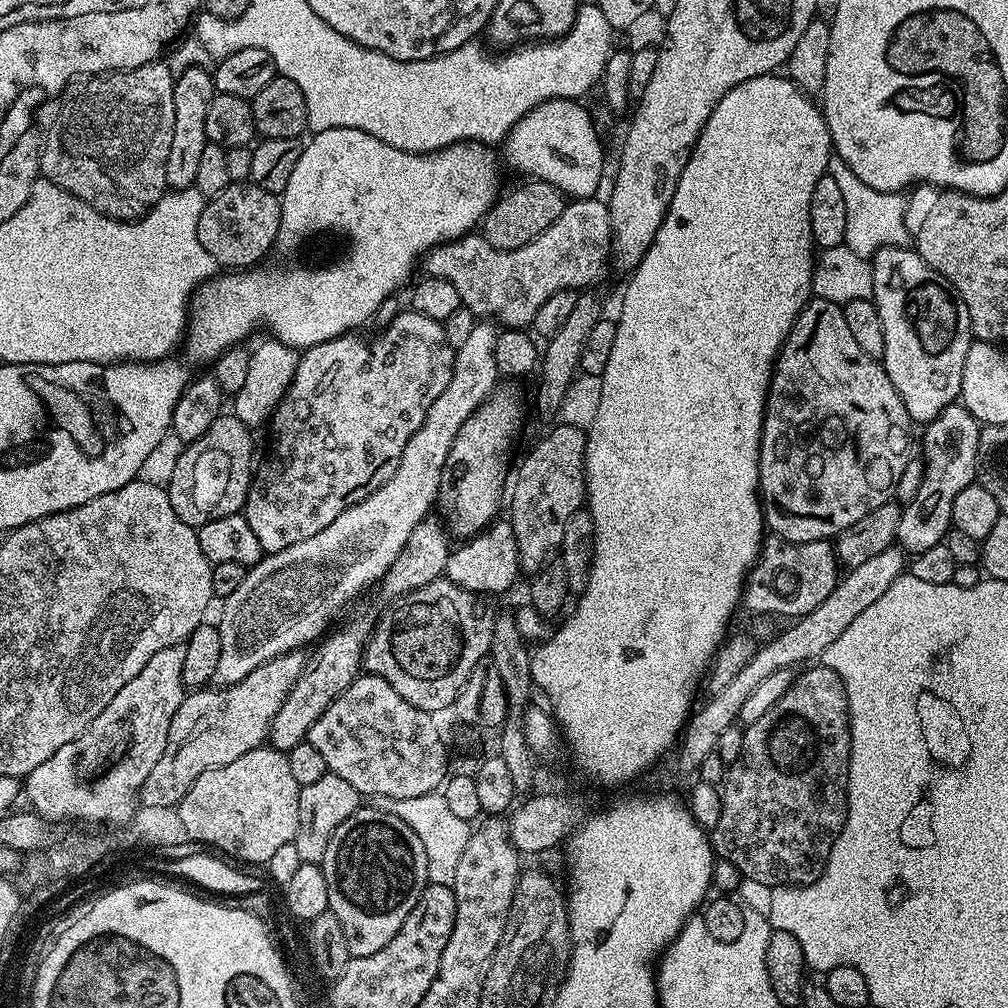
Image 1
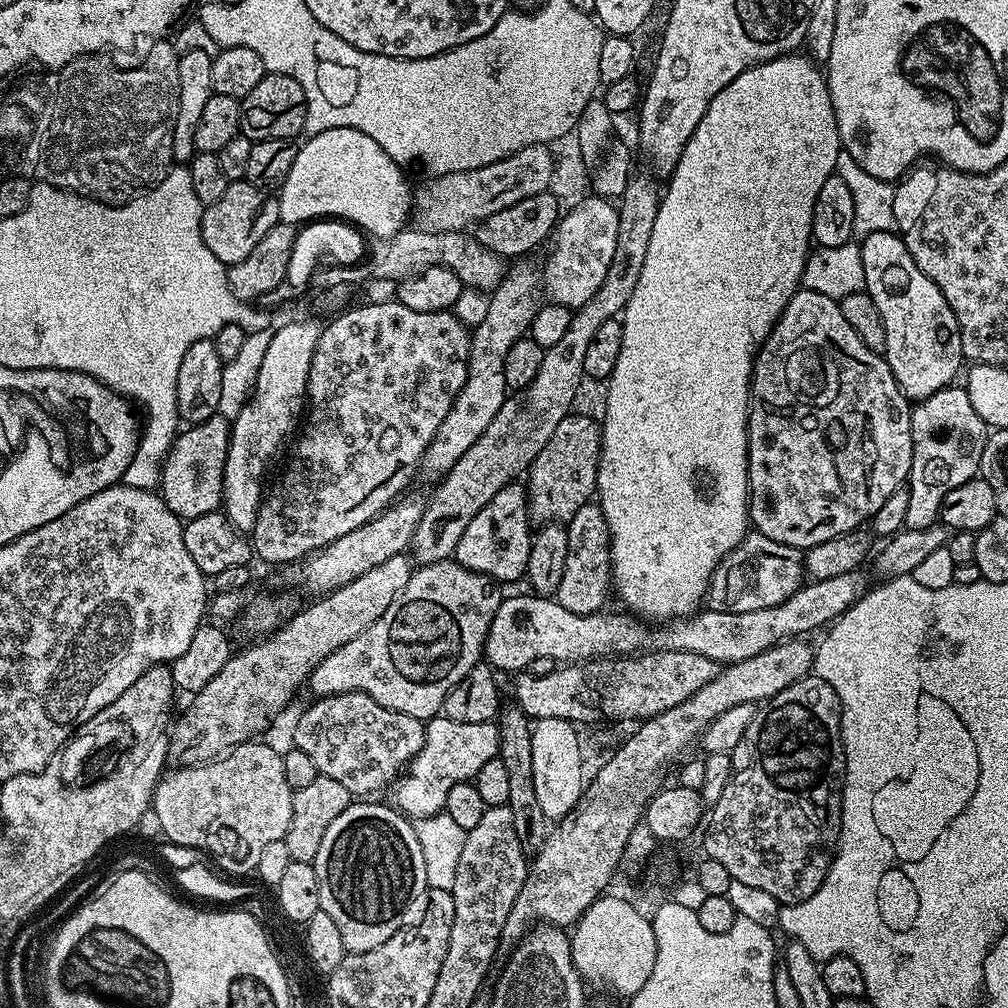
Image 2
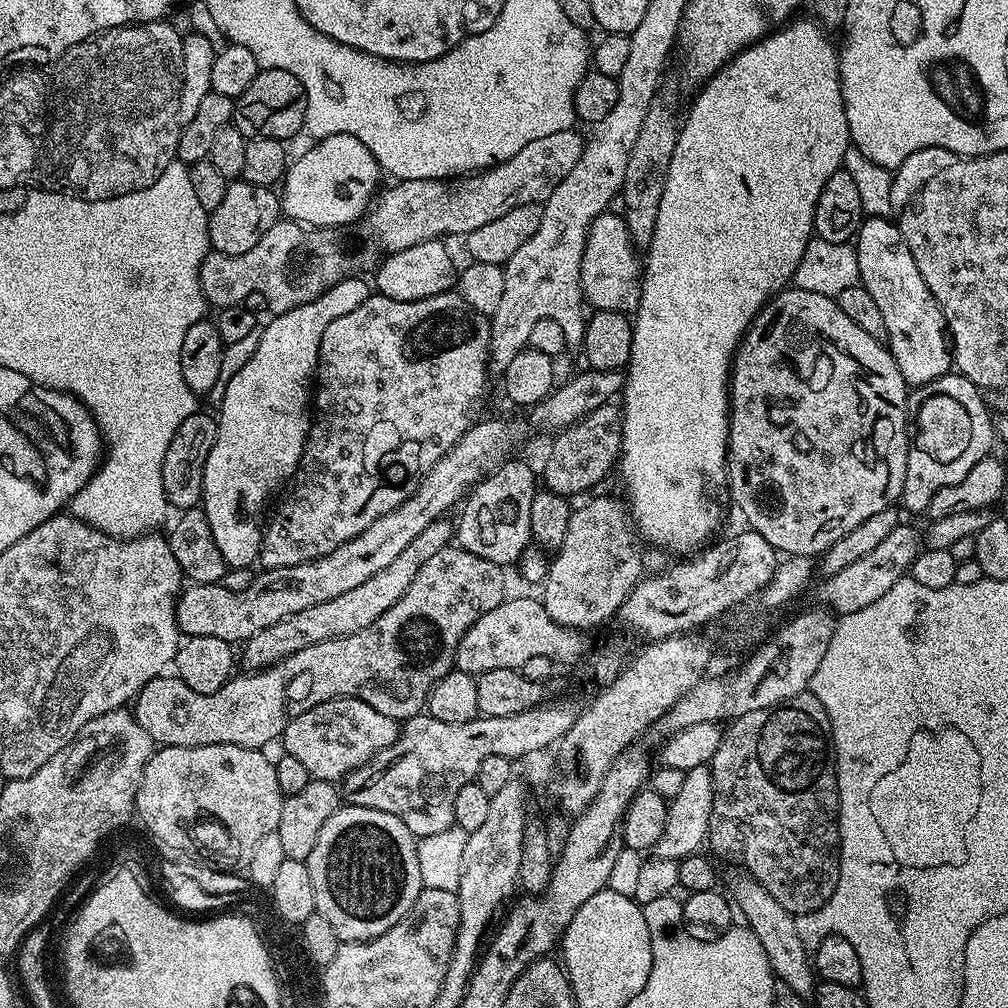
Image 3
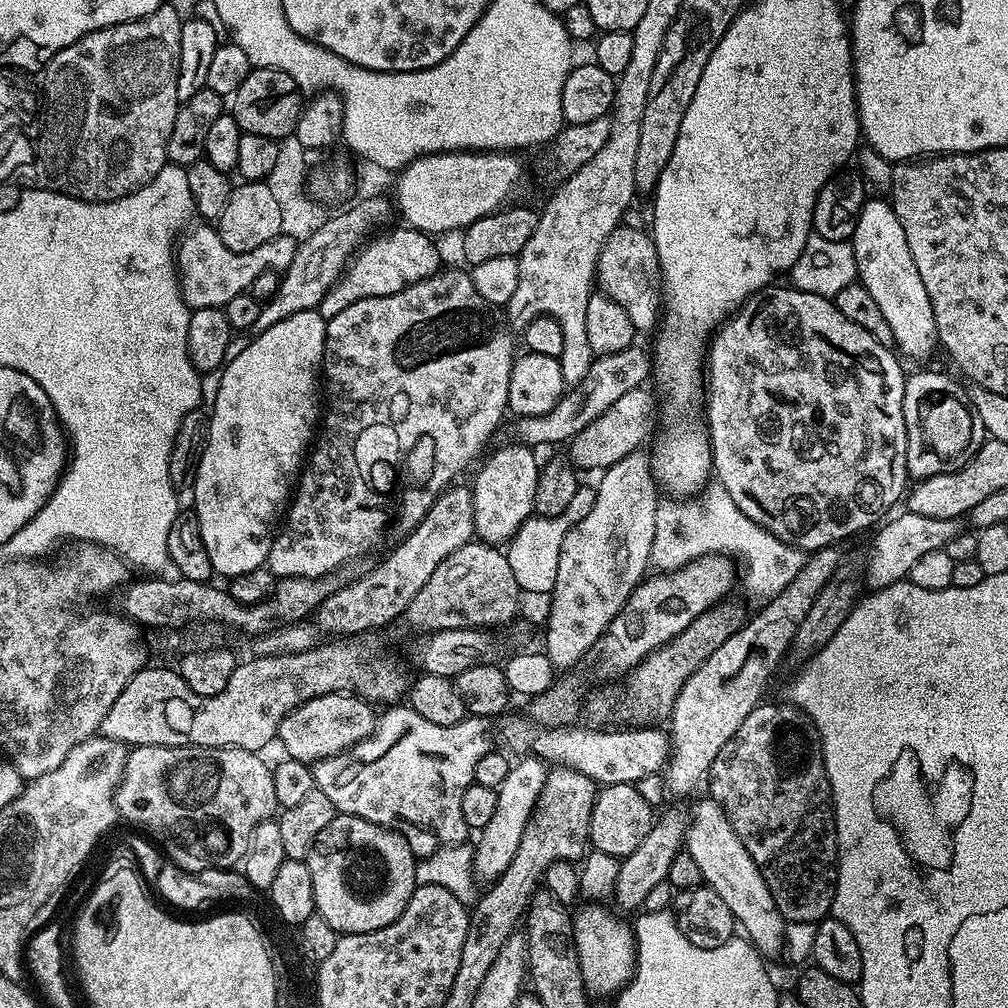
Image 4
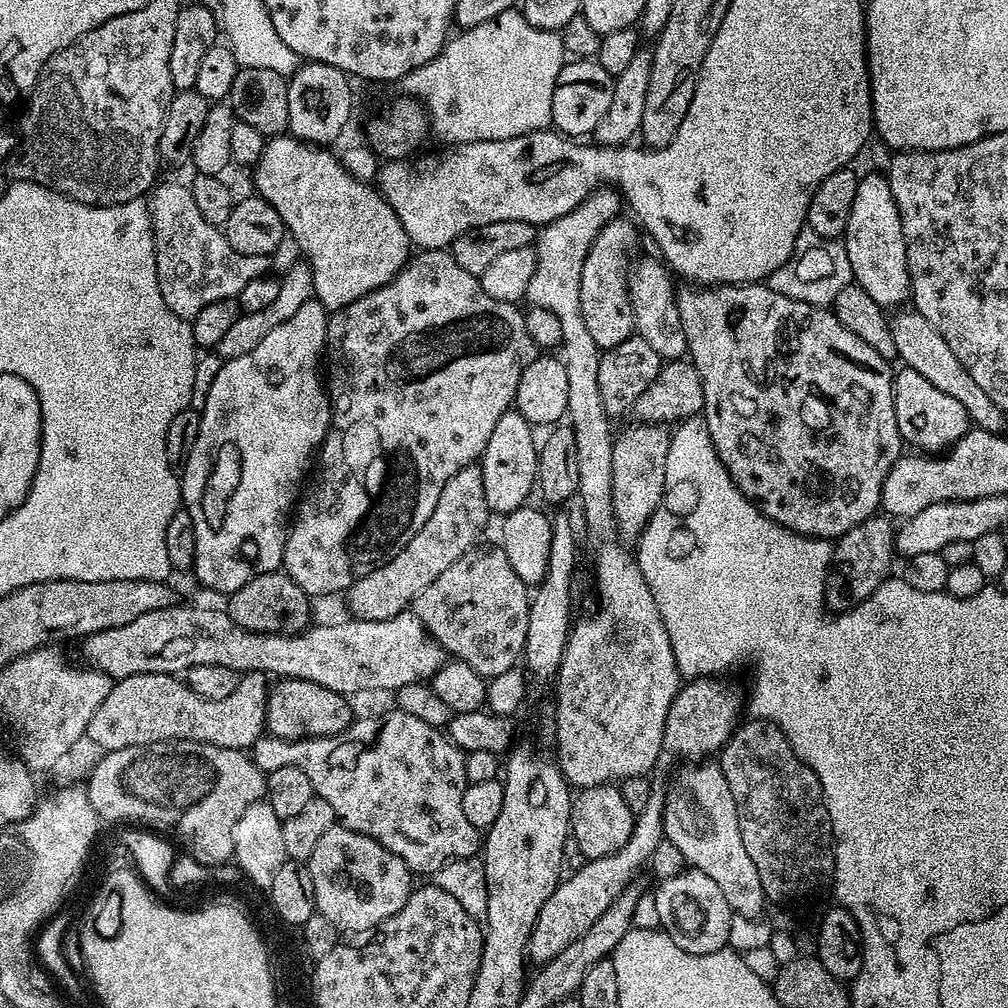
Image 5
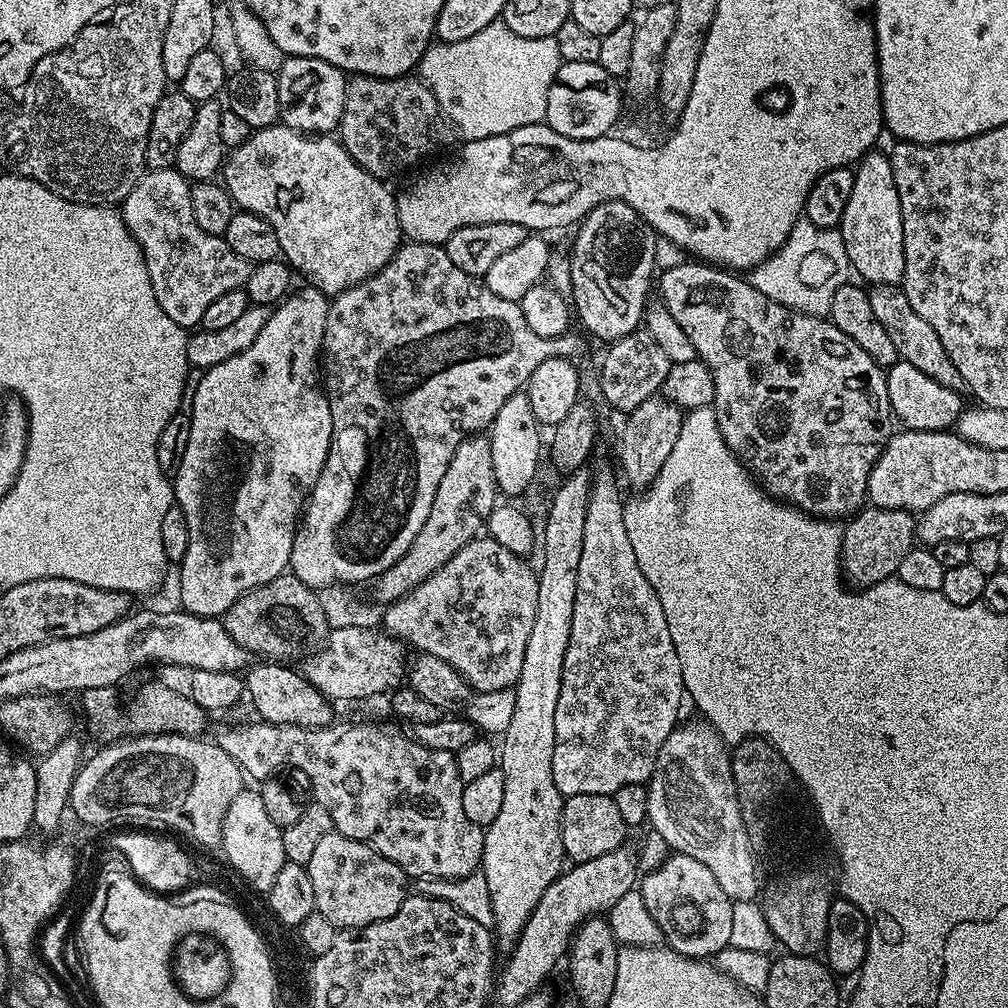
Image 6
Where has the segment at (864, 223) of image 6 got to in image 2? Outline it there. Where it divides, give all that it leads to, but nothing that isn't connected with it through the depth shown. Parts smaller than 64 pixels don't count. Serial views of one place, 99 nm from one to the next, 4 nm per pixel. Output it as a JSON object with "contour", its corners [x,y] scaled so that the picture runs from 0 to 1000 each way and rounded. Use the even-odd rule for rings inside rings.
{"contour":[[[888,229],[858,234],[852,239],[852,244],[858,287],[875,312],[875,323],[879,323],[879,347],[875,352],[902,398],[915,398],[923,391],[941,384],[952,369],[956,348],[952,342],[950,315],[946,315],[946,308],[942,308],[942,300],[938,300],[935,288],[931,288],[931,284],[927,284],[915,268],[911,268],[907,256],[903,256],[903,248],[899,248],[896,238]]]}

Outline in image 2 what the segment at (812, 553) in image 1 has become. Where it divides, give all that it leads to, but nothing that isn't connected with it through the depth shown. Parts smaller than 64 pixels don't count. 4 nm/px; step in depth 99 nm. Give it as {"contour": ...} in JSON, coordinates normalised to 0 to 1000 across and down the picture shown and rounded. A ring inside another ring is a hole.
{"contour":[[[746,526],[728,547],[720,549],[710,563],[702,578],[700,599],[707,607],[740,609],[740,605],[760,605],[760,601],[780,597],[799,578],[798,548]]]}

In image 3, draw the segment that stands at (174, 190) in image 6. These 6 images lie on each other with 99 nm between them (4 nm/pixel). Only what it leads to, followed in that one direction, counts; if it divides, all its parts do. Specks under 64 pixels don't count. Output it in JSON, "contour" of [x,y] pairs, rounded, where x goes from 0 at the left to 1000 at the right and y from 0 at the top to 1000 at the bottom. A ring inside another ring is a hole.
{"contour":[[[279,216],[260,232],[256,244],[244,248],[239,254],[225,254],[219,250],[207,249],[206,255],[198,262],[198,283],[202,297],[211,307],[227,306],[246,300],[249,294],[259,290],[274,305],[275,311],[287,310],[315,296],[327,284],[348,274],[372,271],[378,257],[376,250],[357,250],[348,254],[345,250],[313,250],[307,256],[298,245],[302,242],[303,227],[293,218]],[[290,262],[294,275],[290,275]]]}

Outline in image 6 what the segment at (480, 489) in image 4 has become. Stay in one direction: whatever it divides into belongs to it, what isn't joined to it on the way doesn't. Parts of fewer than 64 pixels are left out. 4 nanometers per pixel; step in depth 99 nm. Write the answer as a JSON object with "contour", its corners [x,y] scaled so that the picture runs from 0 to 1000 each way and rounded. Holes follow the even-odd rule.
{"contour":[[[517,387],[498,399],[498,407],[488,417],[483,430],[486,454],[490,458],[493,485],[504,492],[516,492],[528,480],[536,464],[536,429],[538,422],[530,415],[523,388]]]}

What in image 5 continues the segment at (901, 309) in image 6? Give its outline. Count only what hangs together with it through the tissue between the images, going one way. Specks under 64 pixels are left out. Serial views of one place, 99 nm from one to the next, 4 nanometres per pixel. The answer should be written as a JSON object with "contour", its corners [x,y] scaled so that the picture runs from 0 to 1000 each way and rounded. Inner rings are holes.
{"contour":[[[907,308],[900,309],[893,310],[890,313],[886,313],[881,319],[883,331],[887,331],[887,343],[891,343],[892,360],[898,365],[906,365],[911,371],[915,371],[915,375],[919,375],[919,379],[931,383],[931,387],[935,387],[935,391],[942,391],[942,395],[954,399],[961,418],[967,424],[979,429],[991,430],[993,428],[992,416],[994,416],[992,405],[986,403],[986,399],[982,399],[978,387],[974,387],[974,383],[970,383],[970,379],[966,379],[966,375],[962,375],[958,363],[954,363],[954,359],[950,359],[946,347],[942,347],[942,343],[938,343],[938,335],[935,335],[935,331],[931,331],[931,327],[927,327],[927,323],[923,323],[923,319],[919,319],[919,315],[915,315],[915,312],[911,312]]]}

